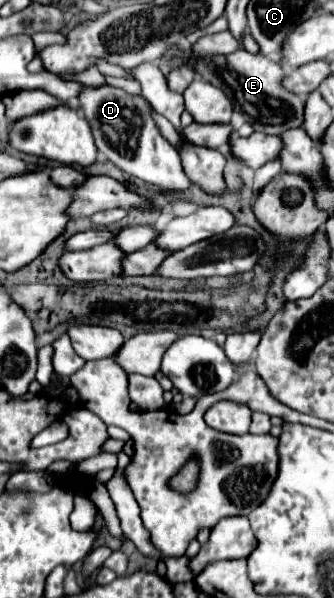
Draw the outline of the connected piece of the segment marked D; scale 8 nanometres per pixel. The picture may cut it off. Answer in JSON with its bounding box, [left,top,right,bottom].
[79,84,191,196]

